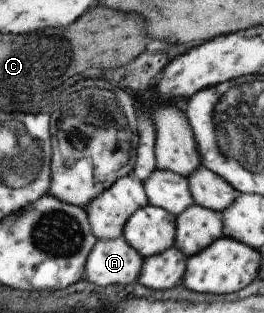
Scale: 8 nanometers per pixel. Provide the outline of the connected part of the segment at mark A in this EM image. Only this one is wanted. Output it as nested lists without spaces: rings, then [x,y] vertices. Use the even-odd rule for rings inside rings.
[[[125,239],[97,240],[85,266],[85,277],[101,287],[127,285],[140,278],[143,257]]]

